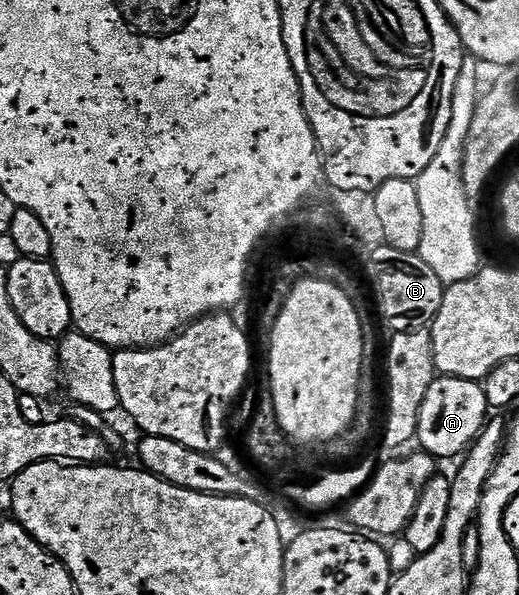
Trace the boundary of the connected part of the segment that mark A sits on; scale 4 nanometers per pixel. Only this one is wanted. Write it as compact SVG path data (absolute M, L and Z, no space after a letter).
M445 376L435 377L420 406L416 442L422 445L419 447L435 460L454 457L457 459L465 455L474 441L478 439L490 413L490 405L484 396L482 382Z

